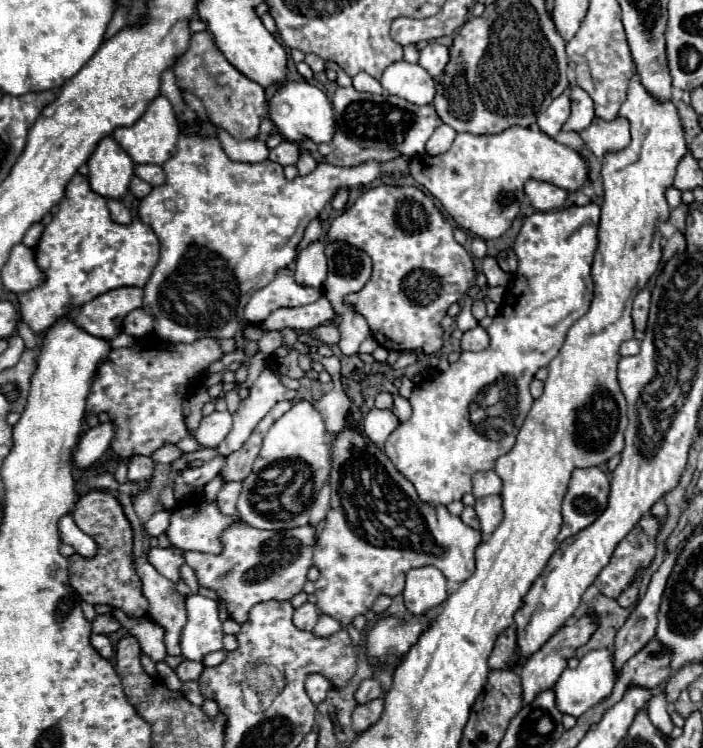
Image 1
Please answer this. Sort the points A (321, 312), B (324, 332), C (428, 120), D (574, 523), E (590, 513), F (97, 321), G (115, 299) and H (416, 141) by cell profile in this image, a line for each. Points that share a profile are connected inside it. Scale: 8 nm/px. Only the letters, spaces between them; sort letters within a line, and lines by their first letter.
A
B
C H
D E
F G

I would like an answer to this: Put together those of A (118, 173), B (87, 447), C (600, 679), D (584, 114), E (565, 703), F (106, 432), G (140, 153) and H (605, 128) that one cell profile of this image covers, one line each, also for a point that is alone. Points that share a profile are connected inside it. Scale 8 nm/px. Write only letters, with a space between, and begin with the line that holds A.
A
B F
C E
D
G
H

